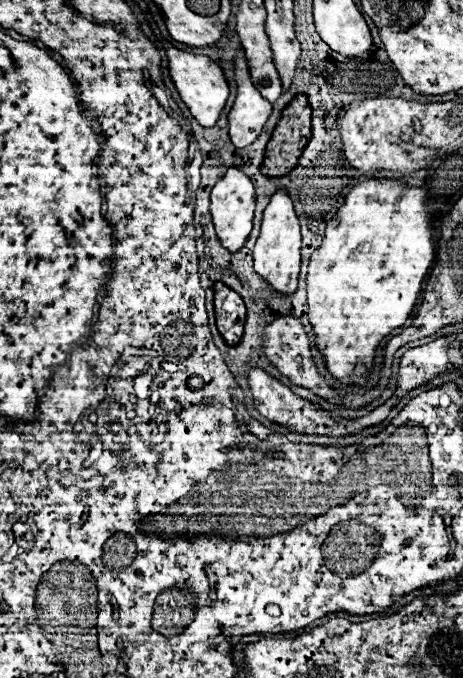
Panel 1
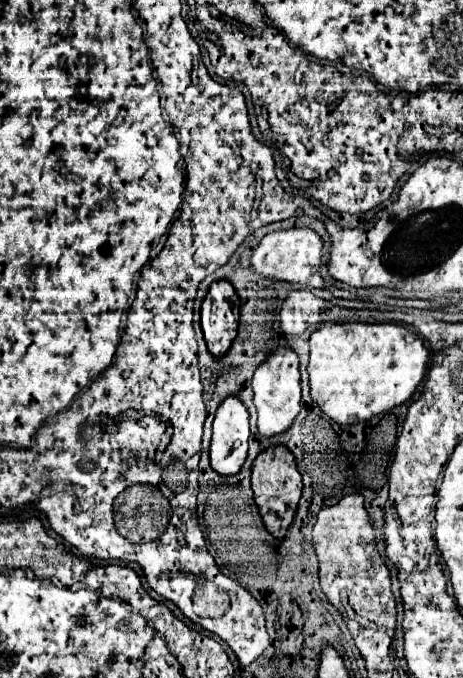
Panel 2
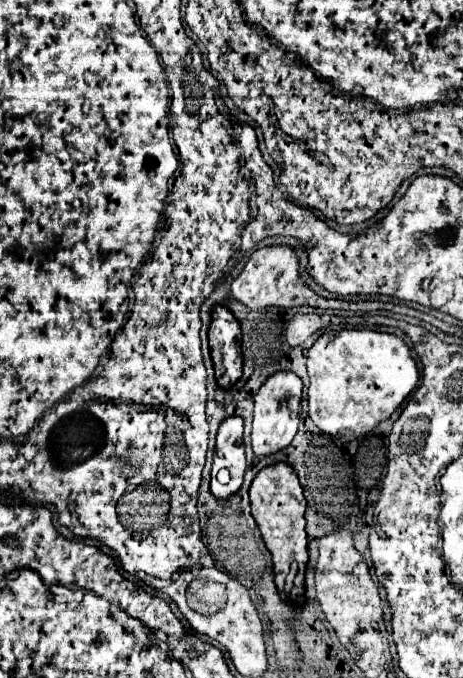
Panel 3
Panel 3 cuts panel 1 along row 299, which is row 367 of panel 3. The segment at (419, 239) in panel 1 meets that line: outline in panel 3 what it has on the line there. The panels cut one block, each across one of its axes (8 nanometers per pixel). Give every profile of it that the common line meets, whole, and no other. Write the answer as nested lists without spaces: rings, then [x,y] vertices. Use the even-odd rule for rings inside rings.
[[[342,330],[338,334],[326,332],[322,334],[314,346],[308,350],[308,414],[314,424],[334,438],[344,442],[356,440],[358,436],[374,430],[382,420],[390,418],[394,410],[408,398],[408,394],[416,388],[420,372],[416,360],[412,358],[410,346],[396,334],[376,332],[376,330]]]

